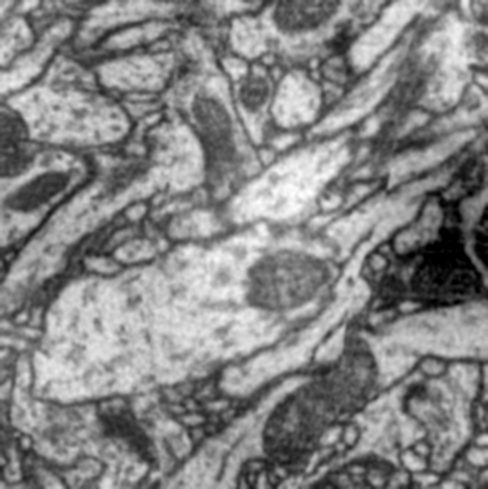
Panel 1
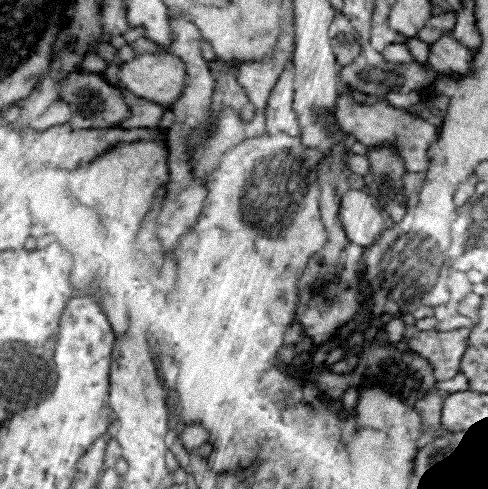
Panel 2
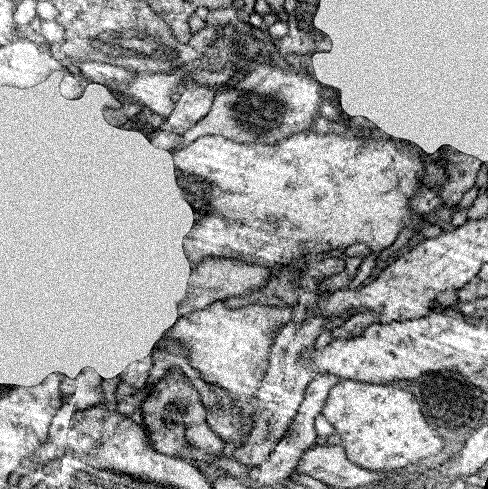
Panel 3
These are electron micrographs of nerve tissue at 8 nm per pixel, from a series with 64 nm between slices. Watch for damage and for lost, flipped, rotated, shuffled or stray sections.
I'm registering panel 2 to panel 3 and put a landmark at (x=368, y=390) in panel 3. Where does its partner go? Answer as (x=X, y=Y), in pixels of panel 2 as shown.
(x=58, y=302)

